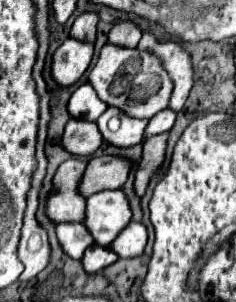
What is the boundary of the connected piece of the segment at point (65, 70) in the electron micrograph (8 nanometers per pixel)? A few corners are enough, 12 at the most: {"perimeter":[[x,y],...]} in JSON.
{"perimeter":[[66,39],[52,55],[52,79],[74,85],[94,45]]}

